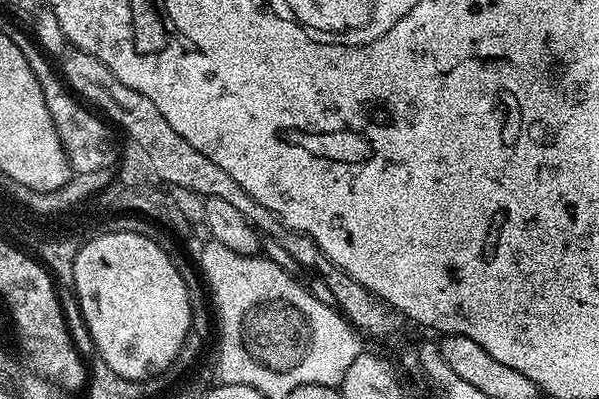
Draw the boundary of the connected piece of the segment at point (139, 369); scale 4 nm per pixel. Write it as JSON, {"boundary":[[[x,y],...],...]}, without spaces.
{"boundary":[[[102,230],[99,236],[92,237],[88,242],[86,240],[75,256],[73,286],[74,292],[78,295],[80,310],[84,314],[84,322],[92,334],[95,346],[98,347],[98,353],[104,358],[104,362],[108,367],[116,370],[116,374],[120,374],[120,378],[148,380],[151,376],[162,376],[169,369],[170,365],[173,364],[176,354],[180,354],[186,337],[191,335],[190,303],[192,303],[192,297],[190,291],[184,286],[184,278],[180,278],[171,253],[165,252],[155,240],[150,239],[149,236],[141,232],[111,232],[109,230]]]}

